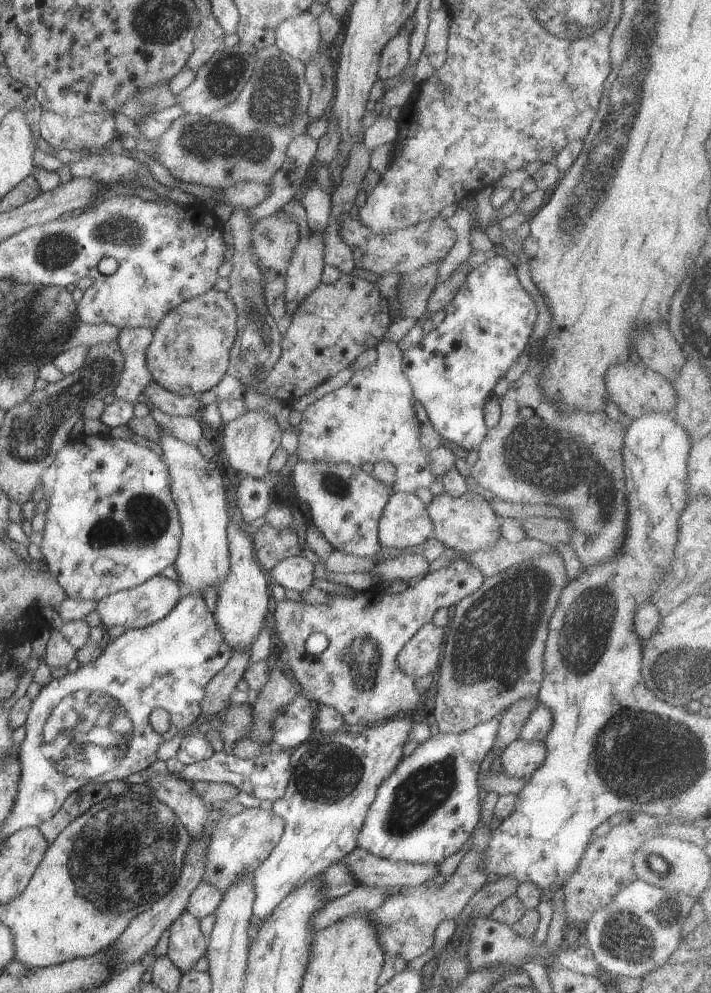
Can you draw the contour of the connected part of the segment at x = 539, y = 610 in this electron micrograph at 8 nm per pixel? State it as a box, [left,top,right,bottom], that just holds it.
[431,553,568,733]

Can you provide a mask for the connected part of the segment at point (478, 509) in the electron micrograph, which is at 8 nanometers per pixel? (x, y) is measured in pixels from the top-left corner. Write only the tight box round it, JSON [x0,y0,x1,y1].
[426,490,503,552]

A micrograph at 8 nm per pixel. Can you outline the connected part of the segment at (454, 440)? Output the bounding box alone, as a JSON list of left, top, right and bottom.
[403,251,538,452]

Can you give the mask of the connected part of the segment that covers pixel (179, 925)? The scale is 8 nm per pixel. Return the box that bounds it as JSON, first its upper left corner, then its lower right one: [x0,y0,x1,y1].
[167,911,209,973]

